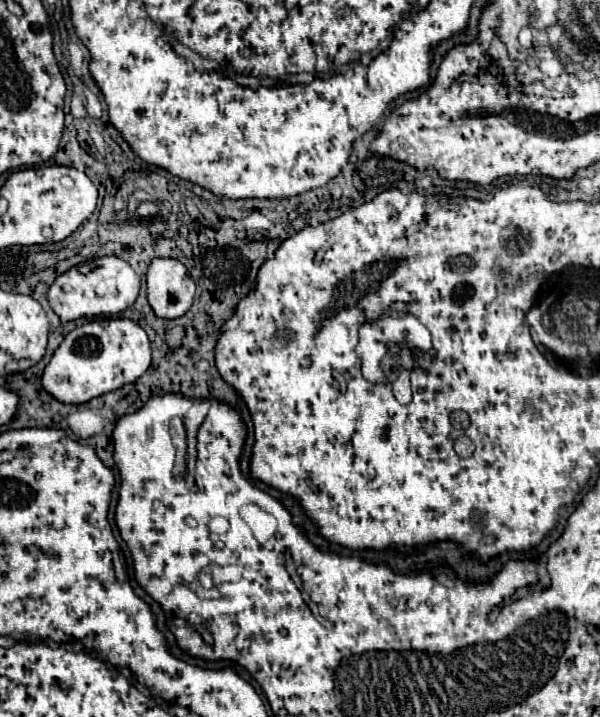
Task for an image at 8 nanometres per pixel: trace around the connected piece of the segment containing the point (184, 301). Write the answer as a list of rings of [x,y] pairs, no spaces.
[[[153,259],[147,271],[147,299],[157,317],[177,319],[193,303],[195,283],[177,259]]]

